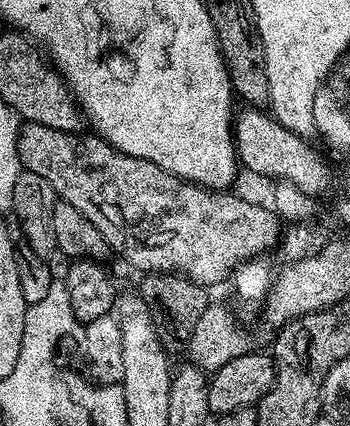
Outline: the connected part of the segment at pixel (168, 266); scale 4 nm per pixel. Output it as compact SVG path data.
M25 123L21 127L17 138L17 150L20 155L21 165L27 171L38 174L38 178L46 178L46 182L50 182L54 186L57 197L63 203L74 206L74 210L78 210L80 214L86 214L86 218L90 218L90 222L94 222L94 226L98 226L98 230L107 241L111 251L117 252L126 263L132 268L137 268L140 274L179 274L188 277L189 280L196 284L211 286L211 284L220 284L224 279L231 277L241 264L246 264L250 260L254 260L265 255L264 251L271 246L272 243L279 241L282 236L280 225L282 220L280 216L273 211L271 207L263 208L260 204L251 204L248 200L243 200L240 196L231 196L233 193L228 190L213 190L203 188L200 184L189 184L188 181L170 174L166 170L162 170L154 162L143 160L137 156L127 156L125 152L118 151L113 148L103 136L99 134L91 134L92 136L80 136L79 131L63 132L62 130L54 130L50 126L42 126L41 124Z

